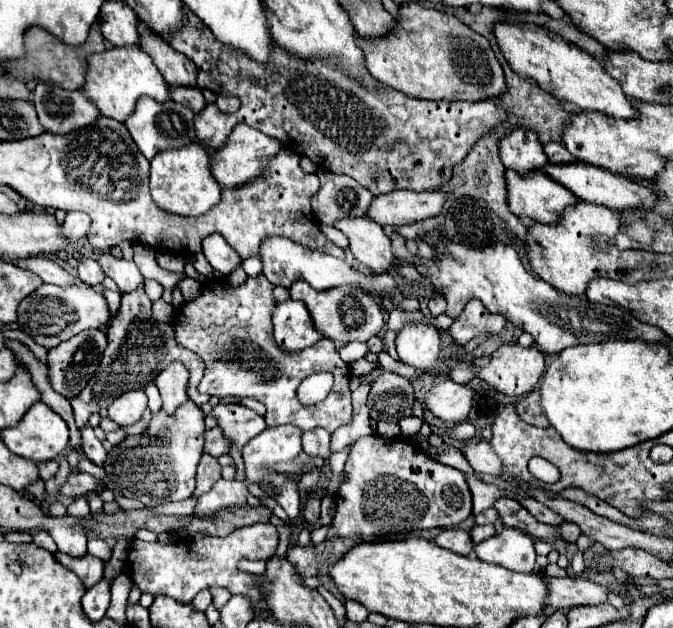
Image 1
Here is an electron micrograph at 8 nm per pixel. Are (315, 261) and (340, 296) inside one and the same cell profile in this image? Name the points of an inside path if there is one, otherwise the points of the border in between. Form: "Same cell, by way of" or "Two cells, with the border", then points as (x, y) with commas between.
Two cells, with the border (296, 282), (298, 279), (303, 279), (314, 289), (320, 291), (325, 291), (332, 287), (356, 286), (361, 287), (361, 290), (368, 293)

